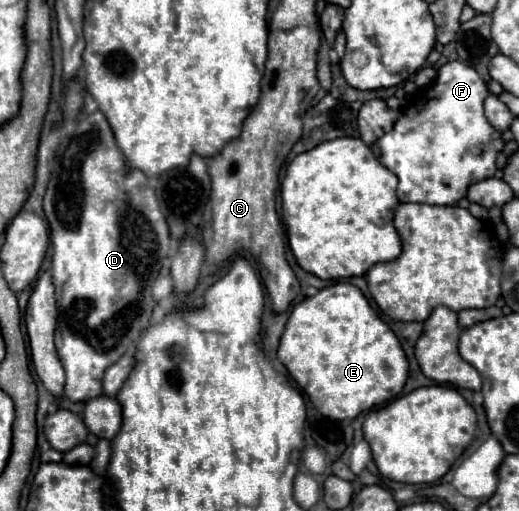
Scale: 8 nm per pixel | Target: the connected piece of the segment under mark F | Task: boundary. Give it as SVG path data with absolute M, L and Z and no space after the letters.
M459 60L447 62L439 68L433 86L423 94L417 114L401 116L393 130L371 146L375 158L399 178L399 202L453 206L467 194L473 182L495 174L495 156L503 148L503 142L483 114L487 96L485 82L471 66Z

